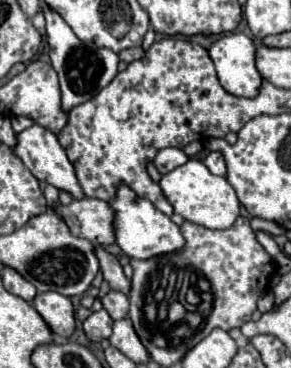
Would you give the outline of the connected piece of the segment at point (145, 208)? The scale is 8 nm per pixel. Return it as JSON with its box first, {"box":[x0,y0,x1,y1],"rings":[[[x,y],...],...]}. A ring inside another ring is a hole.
{"box":[109,184,183,258],"rings":[[[127,184],[117,188],[115,198],[109,202],[113,210],[113,228],[115,228],[115,242],[129,258],[151,258],[159,254],[167,254],[179,250],[183,246],[183,236],[177,224],[171,222],[169,216],[161,214],[147,198],[139,198]]]}

